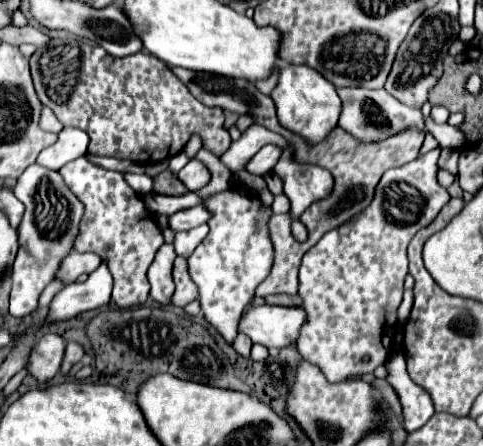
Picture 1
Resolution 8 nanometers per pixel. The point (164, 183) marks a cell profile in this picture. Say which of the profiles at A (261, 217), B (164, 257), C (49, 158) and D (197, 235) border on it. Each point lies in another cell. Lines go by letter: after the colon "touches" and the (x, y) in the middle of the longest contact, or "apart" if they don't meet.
A: apart
B: apart
C: apart
D: apart

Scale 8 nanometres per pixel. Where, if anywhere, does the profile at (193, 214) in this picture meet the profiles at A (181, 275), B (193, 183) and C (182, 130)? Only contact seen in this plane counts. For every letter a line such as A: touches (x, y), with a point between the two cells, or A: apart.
A: apart
B: apart
C: apart

